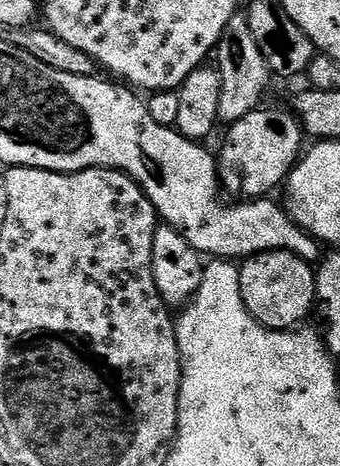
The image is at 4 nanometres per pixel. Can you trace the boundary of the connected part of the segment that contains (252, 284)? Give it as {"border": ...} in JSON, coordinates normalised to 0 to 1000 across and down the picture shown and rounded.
{"border":[[[785,536],[726,556],[703,573],[712,644],[747,678],[797,708],[853,708],[885,697],[929,655],[929,582],[871,545],[838,536]]]}

